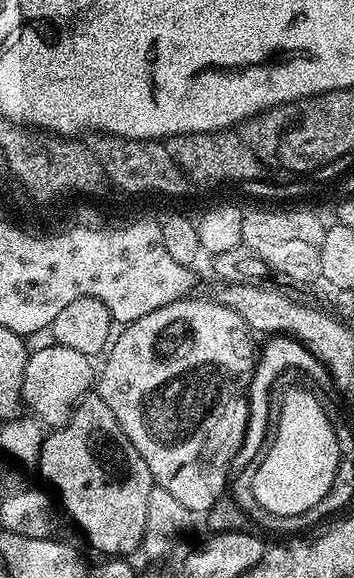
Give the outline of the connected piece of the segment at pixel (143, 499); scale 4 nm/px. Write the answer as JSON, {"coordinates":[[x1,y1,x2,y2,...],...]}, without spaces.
{"coordinates":[[89,394,79,400,63,424,53,427,49,432,52,433,49,436,47,433,40,445,38,469,44,475,43,483,52,484,51,491,59,507,72,515,73,522,84,531,85,541,106,552,109,557,124,558,132,554,128,552,135,548,137,551,144,542,146,506,150,506,150,490,154,487,154,481,146,462,142,462,138,450,134,450,122,426,118,426,114,410,110,410,110,406,106,406,99,395]]}

